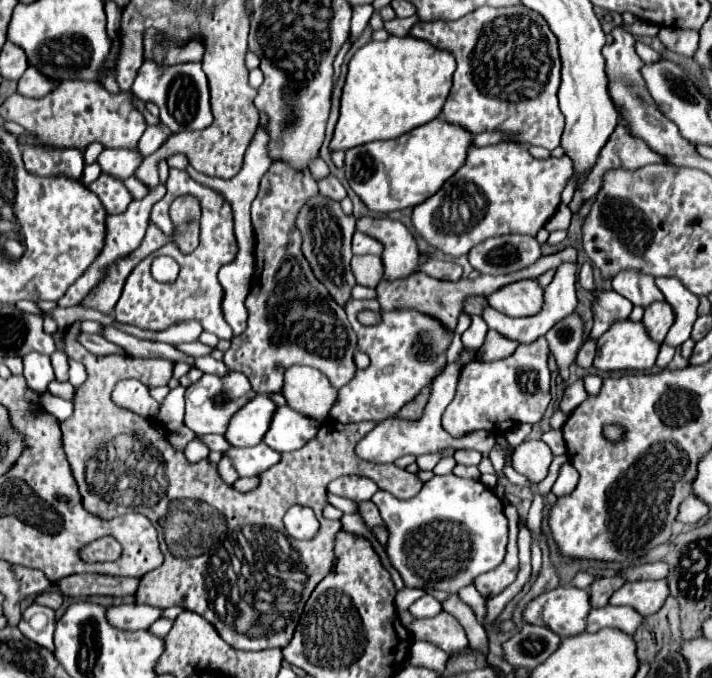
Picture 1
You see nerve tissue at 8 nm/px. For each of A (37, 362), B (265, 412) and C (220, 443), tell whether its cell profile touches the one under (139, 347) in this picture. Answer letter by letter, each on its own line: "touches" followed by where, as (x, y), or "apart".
A: apart
B: apart
C: apart

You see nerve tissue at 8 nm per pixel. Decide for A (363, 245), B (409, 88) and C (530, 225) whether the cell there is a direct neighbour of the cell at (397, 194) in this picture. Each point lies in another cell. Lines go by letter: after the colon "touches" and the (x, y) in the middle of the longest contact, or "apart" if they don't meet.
A: apart
B: touches (393, 137)
C: touches (446, 181)

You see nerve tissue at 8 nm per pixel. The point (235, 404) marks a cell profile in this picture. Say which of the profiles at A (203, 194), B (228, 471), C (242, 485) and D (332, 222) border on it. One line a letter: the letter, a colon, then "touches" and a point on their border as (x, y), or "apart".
A: apart
B: apart
C: apart
D: apart

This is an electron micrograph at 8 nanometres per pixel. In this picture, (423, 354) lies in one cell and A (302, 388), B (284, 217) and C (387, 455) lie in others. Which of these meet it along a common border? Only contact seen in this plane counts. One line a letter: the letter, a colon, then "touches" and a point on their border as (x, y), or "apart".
A: touches (335, 402)
B: touches (351, 327)
C: touches (438, 375)

